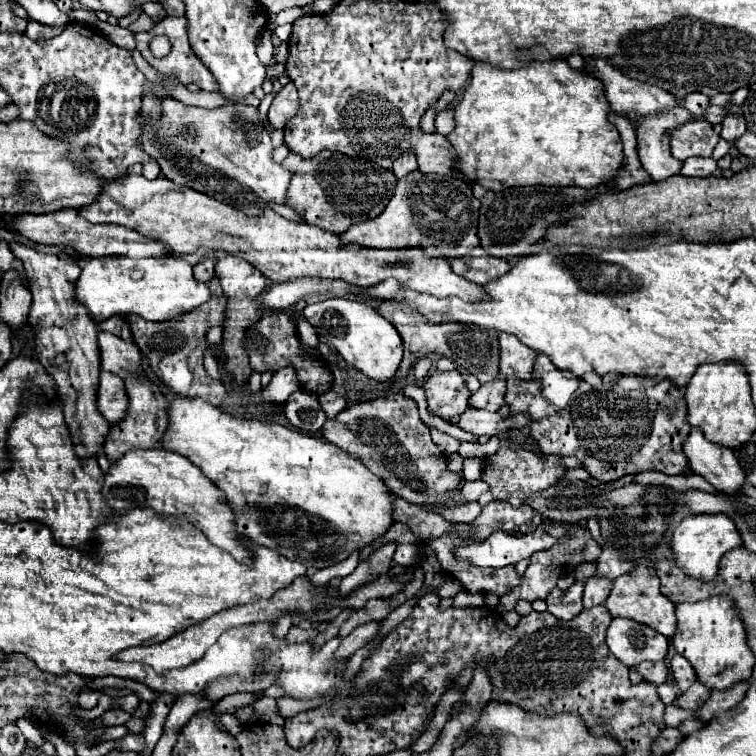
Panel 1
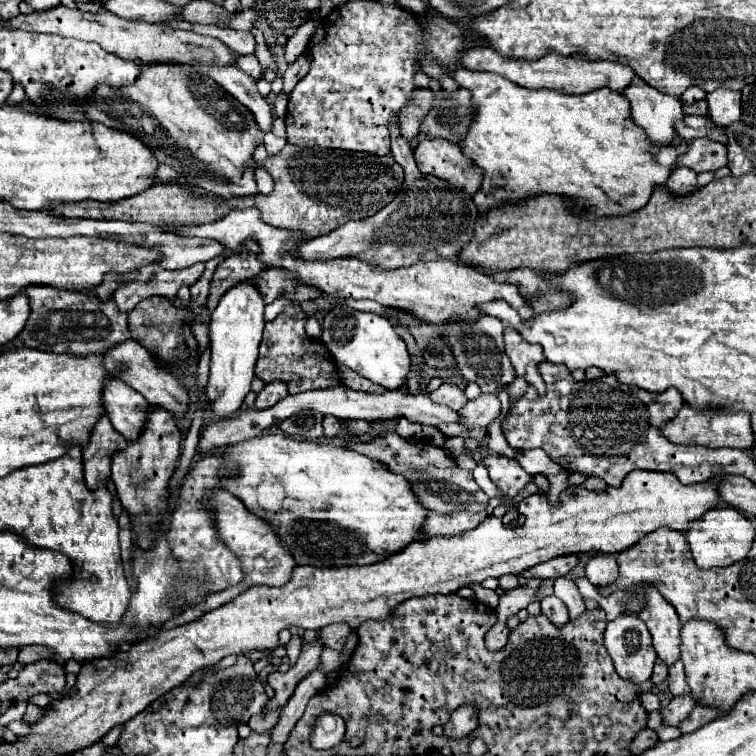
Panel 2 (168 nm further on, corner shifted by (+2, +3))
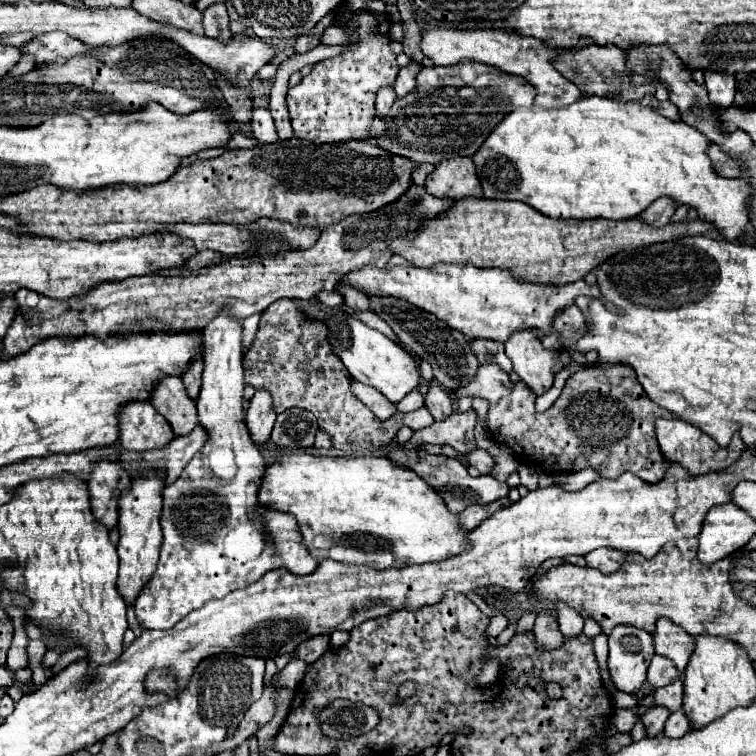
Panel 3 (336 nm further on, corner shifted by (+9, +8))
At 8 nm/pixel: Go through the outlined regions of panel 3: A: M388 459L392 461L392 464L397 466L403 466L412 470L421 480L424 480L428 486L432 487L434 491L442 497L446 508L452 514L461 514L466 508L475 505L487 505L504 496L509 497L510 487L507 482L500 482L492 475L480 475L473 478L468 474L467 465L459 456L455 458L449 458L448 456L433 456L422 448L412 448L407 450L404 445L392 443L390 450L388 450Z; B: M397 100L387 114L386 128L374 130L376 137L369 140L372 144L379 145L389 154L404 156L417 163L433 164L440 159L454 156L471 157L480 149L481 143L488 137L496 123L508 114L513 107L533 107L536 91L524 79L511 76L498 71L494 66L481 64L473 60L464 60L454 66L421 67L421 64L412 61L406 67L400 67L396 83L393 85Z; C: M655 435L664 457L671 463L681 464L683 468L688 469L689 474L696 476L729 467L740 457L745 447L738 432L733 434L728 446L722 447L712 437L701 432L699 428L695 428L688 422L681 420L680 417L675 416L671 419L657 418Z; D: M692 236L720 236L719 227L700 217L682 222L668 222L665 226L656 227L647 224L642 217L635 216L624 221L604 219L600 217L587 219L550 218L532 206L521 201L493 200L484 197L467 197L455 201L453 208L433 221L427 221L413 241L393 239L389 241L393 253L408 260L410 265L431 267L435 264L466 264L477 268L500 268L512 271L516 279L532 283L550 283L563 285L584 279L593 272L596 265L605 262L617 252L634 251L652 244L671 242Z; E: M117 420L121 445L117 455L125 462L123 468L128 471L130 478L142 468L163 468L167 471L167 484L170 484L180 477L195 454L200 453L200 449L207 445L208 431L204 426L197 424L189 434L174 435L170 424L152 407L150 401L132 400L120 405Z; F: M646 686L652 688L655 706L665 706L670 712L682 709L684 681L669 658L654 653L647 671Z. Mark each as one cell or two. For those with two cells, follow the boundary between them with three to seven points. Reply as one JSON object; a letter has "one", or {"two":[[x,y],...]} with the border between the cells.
{"A":"one","B":{"two":[[421,67],[416,74],[415,88],[405,96],[397,99]]},"C":"one","D":"one","E":{"two":[[175,437],[162,447],[146,451],[123,449],[121,446]]},"F":{"two":[[681,677],[670,680],[665,685],[654,690]]}}

